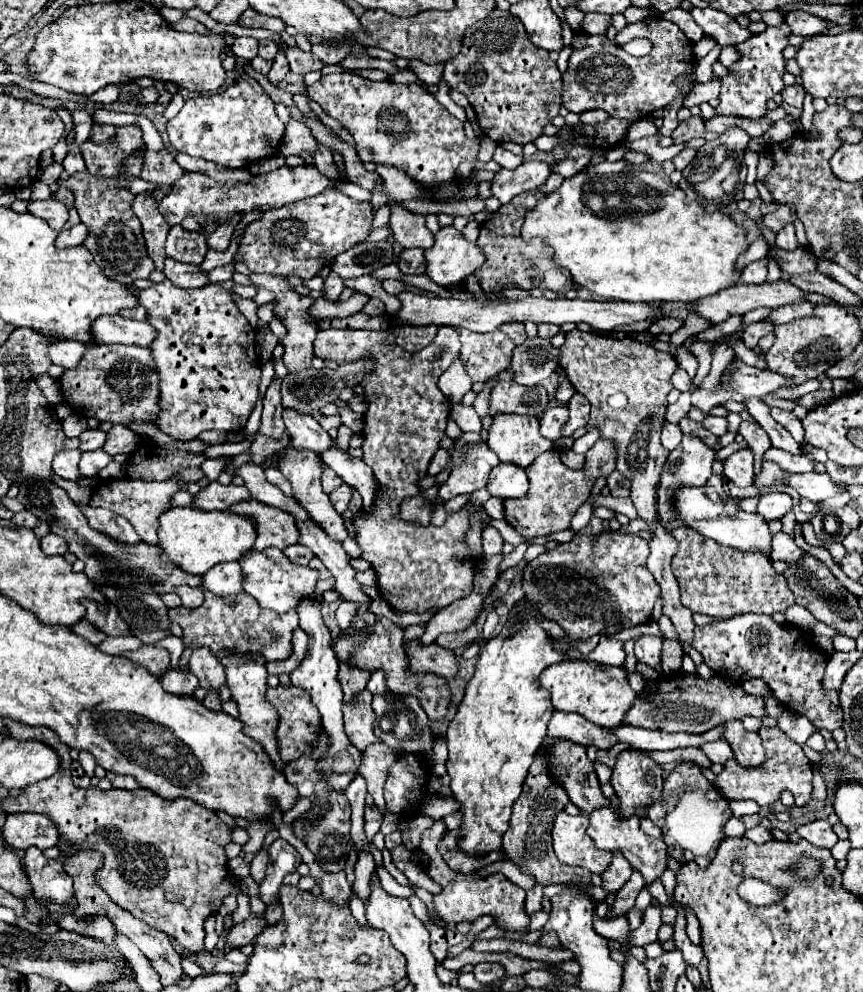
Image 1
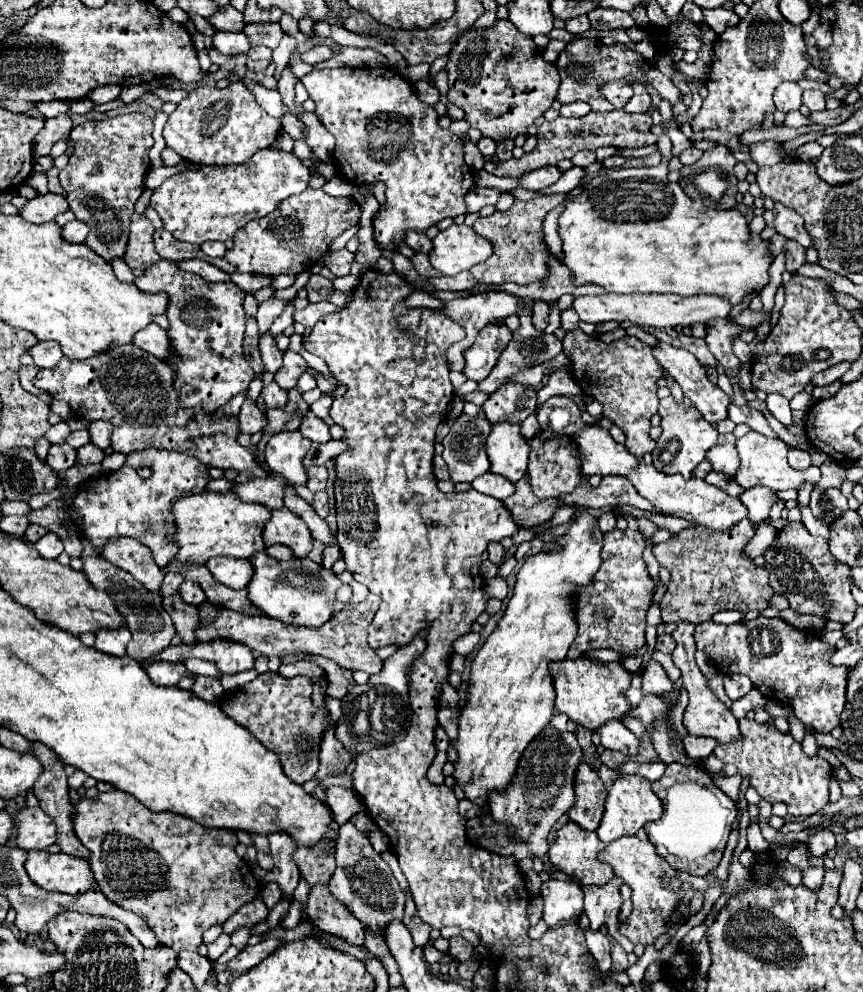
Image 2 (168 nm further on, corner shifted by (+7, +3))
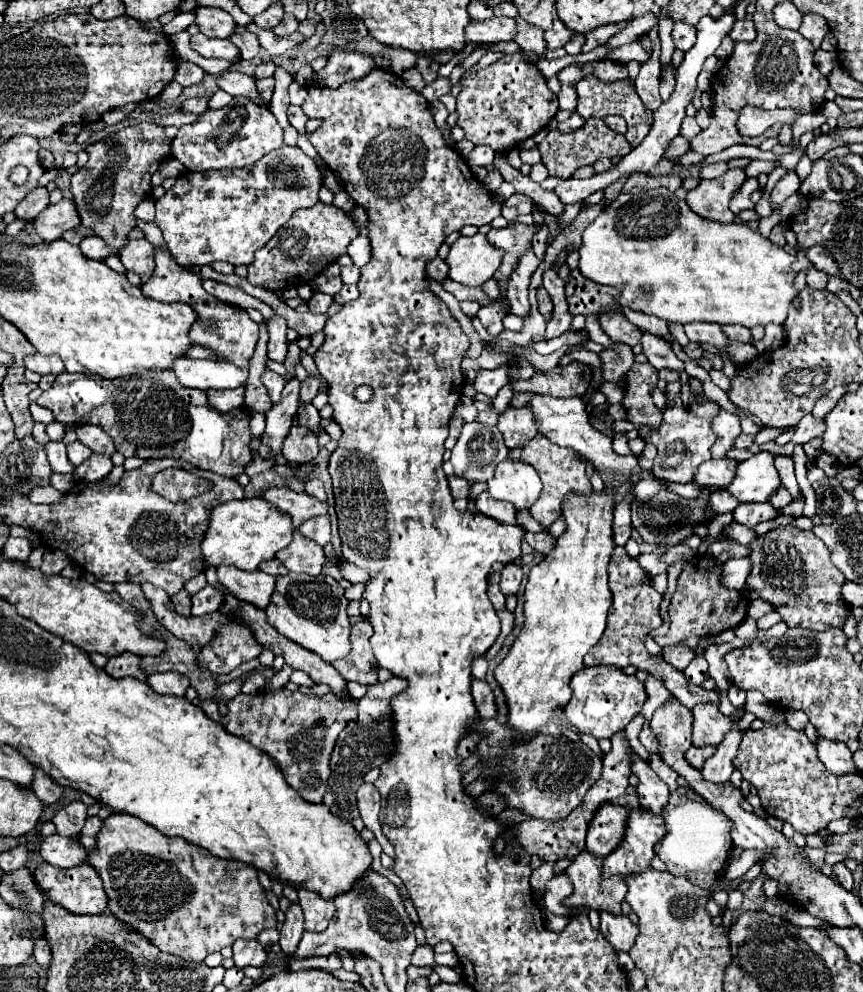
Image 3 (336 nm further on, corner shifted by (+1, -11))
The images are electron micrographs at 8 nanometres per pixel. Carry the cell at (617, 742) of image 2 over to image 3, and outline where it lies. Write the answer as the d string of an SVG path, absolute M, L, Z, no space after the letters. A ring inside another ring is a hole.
M632 754L632 772L640 778L640 790L638 790L640 808L652 814L660 814L668 804L668 796L670 796L668 786L636 754Z

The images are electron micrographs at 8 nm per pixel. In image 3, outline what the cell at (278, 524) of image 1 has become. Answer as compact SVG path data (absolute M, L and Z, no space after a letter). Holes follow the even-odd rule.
M294 532L294 540L290 546L280 550L276 558L290 570L298 574L310 574L318 576L324 564L324 552L322 546L316 542L308 542L308 538L302 538L300 532Z

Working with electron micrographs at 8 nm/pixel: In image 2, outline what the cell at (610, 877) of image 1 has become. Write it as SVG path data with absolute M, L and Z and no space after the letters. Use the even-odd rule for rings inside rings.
M614 876L602 886L582 886L584 890L584 912L590 920L590 928L598 930L600 926L608 928L608 934L621 944L626 953L633 952L634 945L618 934L618 912L622 906L620 898L622 880Z

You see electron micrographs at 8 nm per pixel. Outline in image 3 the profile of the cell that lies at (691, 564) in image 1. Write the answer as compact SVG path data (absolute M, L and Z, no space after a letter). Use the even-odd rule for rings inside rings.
M696 554L690 562L684 564L678 576L676 592L668 606L670 630L666 636L658 638L662 646L678 644L690 636L704 638L704 636L720 634L724 630L736 628L746 618L746 610L748 610L746 596L742 592L726 590L720 584L720 572L722 572L722 564L718 564L710 554Z

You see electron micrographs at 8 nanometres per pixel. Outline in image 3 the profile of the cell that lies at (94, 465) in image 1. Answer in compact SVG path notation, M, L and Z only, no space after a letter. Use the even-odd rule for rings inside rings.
M92 454L86 462L82 462L74 470L74 478L82 480L82 482L98 482L98 480L106 478L112 468L114 468L114 464L108 454Z

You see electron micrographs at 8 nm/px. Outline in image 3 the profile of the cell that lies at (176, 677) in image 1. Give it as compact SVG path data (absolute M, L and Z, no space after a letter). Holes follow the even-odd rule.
M178 672L152 674L152 676L148 676L148 684L152 686L152 690L156 690L160 694L174 694L174 696L184 696L186 688L190 686L188 678Z

